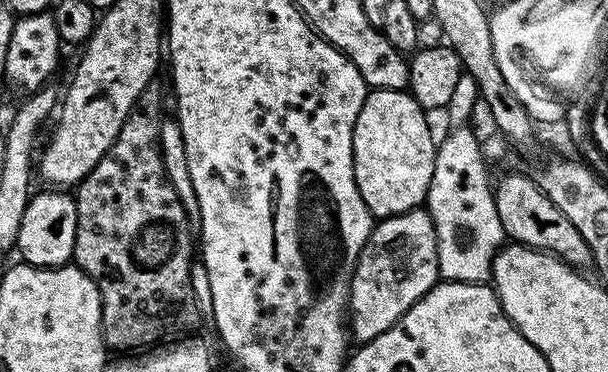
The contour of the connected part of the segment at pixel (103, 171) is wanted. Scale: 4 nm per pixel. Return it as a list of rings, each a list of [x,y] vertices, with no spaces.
[[[153,91],[142,93],[133,110],[127,115],[115,143],[103,159],[92,169],[86,177],[79,182],[75,189],[77,202],[77,230],[75,231],[75,247],[73,248],[73,261],[78,269],[82,269],[97,285],[101,296],[101,334],[105,340],[106,350],[121,349],[117,351],[145,351],[158,343],[168,342],[170,339],[180,338],[182,335],[192,334],[201,325],[201,309],[197,306],[197,293],[193,290],[193,257],[195,261],[195,229],[191,226],[191,218],[183,207],[179,195],[175,195],[175,187],[167,179],[167,171],[163,167],[161,148],[159,147],[159,127],[163,120],[161,105]]]

